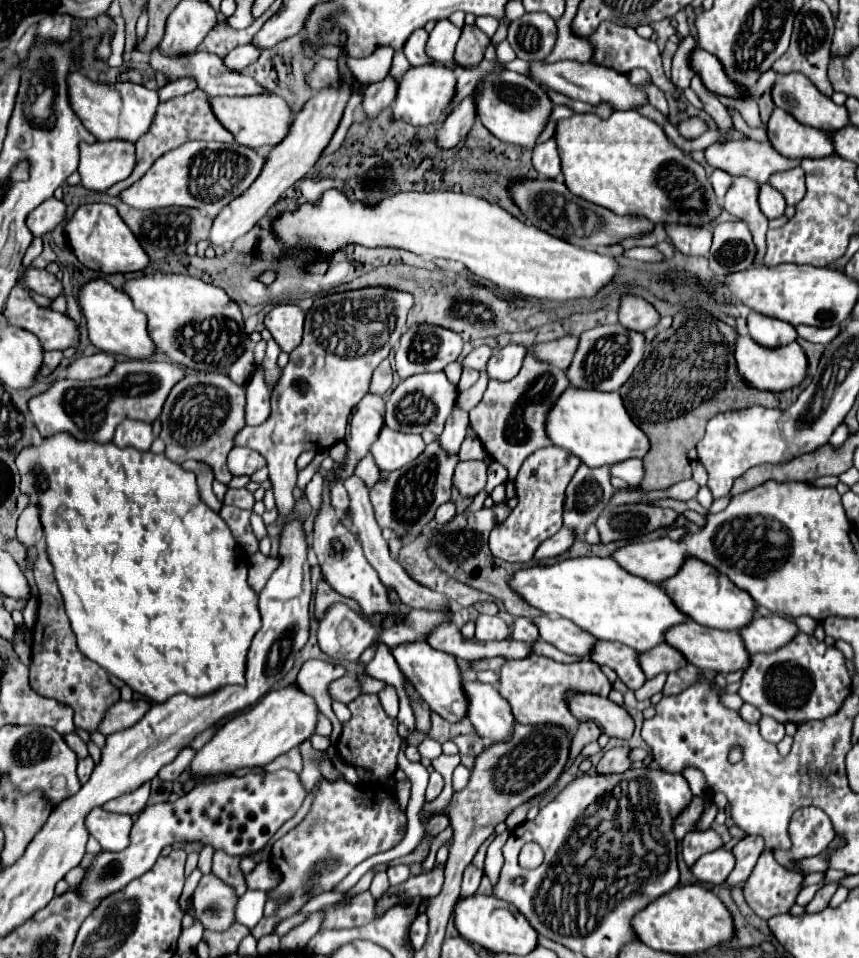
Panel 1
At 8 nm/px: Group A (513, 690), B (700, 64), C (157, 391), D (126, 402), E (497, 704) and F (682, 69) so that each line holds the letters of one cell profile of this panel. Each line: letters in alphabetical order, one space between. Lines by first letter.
A
B
C D
E
F

